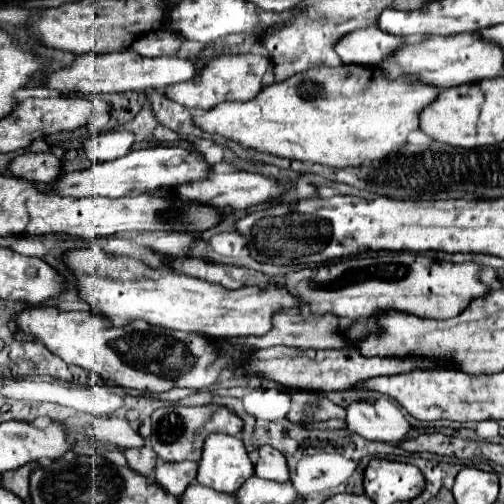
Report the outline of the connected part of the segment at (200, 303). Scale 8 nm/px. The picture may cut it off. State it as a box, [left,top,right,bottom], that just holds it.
[64,247,308,339]

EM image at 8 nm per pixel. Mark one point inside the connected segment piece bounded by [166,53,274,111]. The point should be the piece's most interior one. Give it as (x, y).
(230, 77)

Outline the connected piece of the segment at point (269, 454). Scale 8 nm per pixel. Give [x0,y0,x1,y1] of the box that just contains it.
[254,445,290,483]

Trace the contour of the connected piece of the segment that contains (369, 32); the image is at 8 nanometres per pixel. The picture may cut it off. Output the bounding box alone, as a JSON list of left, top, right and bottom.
[336,27,404,65]

